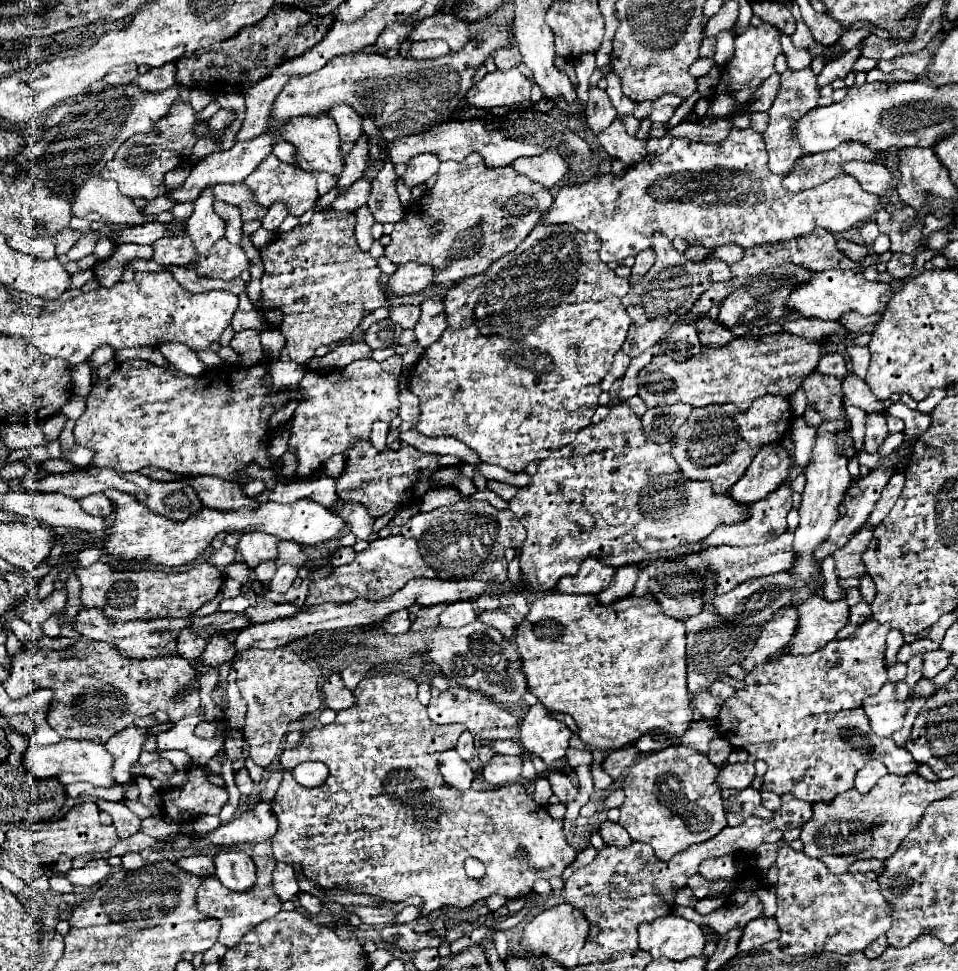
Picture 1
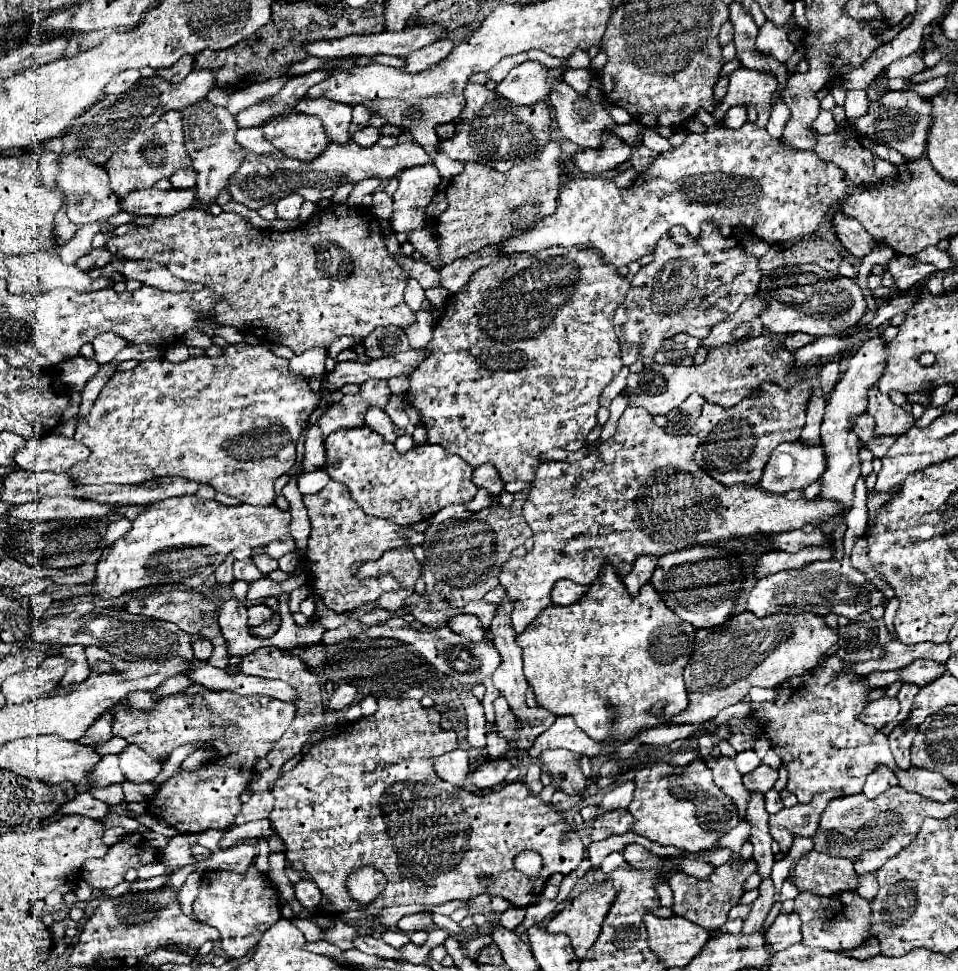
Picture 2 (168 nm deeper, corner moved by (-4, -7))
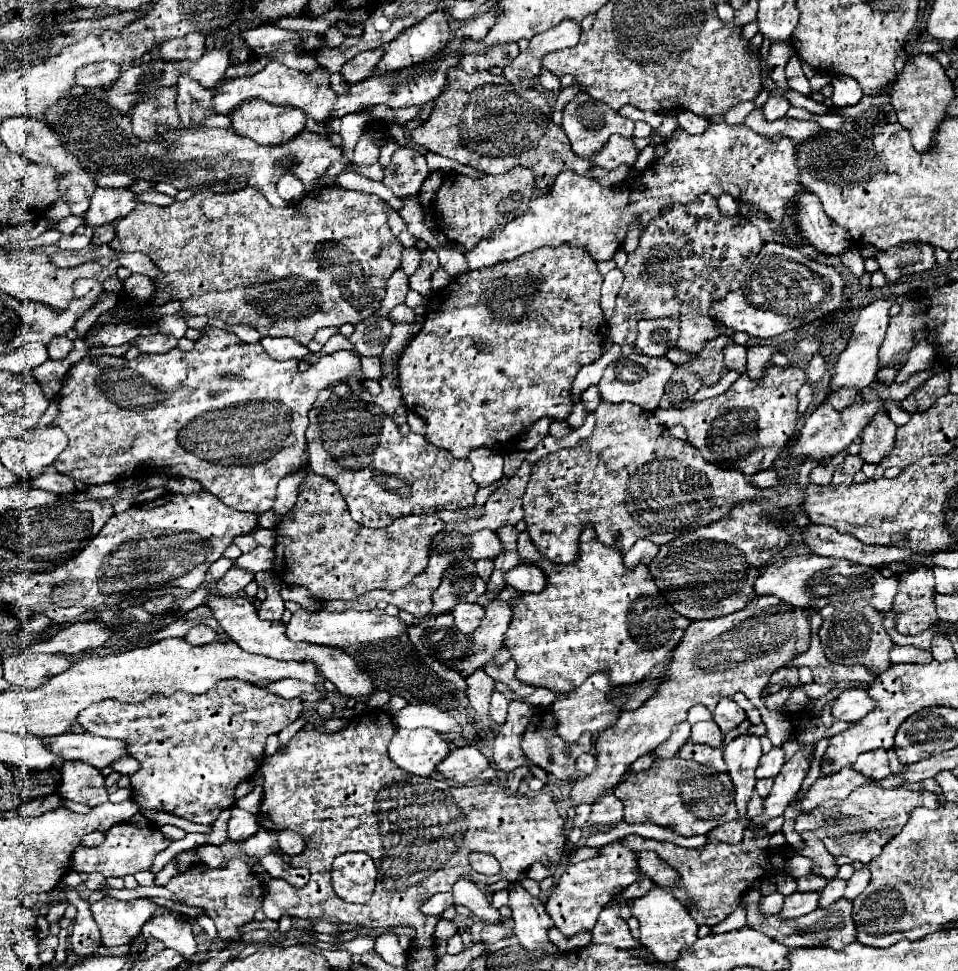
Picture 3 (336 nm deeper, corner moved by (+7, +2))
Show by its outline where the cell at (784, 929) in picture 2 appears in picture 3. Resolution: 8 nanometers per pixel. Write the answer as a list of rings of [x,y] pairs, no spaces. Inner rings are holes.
[[[794,892],[784,898],[784,908],[780,912],[782,918],[798,918],[818,908],[820,892]]]

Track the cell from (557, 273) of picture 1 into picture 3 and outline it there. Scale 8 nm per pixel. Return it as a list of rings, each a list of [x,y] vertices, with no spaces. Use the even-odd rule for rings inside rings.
[[[546,246],[532,254],[522,254],[520,258],[514,258],[510,262],[498,262],[496,266],[490,266],[484,270],[472,270],[468,274],[456,276],[450,280],[448,286],[434,292],[430,298],[430,304],[426,306],[426,320],[424,320],[420,332],[408,342],[408,346],[404,348],[404,352],[398,360],[398,378],[400,378],[400,390],[402,390],[404,404],[408,406],[410,412],[414,412],[426,420],[428,442],[452,452],[454,458],[466,458],[474,448],[482,448],[482,446],[506,452],[514,444],[514,438],[522,430],[528,430],[536,420],[540,420],[544,416],[550,416],[552,420],[566,420],[574,408],[574,402],[570,396],[570,386],[572,386],[578,370],[582,366],[598,360],[602,354],[602,342],[604,342],[604,332],[606,332],[606,318],[600,308],[602,280],[604,278],[598,272],[596,262],[592,262],[592,258],[590,258],[590,254],[586,254],[586,250],[572,250],[568,246],[558,246],[558,248]]]

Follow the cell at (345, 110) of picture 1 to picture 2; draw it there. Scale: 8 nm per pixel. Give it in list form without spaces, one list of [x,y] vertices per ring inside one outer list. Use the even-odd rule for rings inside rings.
[[[301,99],[295,111],[317,115],[323,121],[325,133],[331,137],[331,141],[339,145],[347,145],[351,141],[349,125],[351,125],[353,107],[347,107],[345,103],[335,103],[329,99]]]

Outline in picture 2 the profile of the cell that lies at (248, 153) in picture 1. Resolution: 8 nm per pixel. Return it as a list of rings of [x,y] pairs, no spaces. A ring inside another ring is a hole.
[[[147,189],[147,191],[135,191],[127,195],[127,199],[121,199],[123,211],[129,211],[133,215],[175,215],[183,209],[189,209],[195,201],[195,189]]]

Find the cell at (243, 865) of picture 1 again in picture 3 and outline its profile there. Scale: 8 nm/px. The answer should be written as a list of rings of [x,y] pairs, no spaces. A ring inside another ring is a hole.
[[[236,806],[232,808],[232,816],[230,816],[230,822],[228,822],[228,832],[230,832],[232,842],[244,842],[258,828],[260,828],[260,824],[258,824],[256,814],[250,814],[250,812],[240,810]]]

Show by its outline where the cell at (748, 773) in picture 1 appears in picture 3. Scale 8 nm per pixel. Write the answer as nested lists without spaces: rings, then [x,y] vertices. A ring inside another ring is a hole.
[[[772,748],[768,754],[762,756],[762,764],[756,768],[756,778],[776,778],[784,762],[784,750]]]

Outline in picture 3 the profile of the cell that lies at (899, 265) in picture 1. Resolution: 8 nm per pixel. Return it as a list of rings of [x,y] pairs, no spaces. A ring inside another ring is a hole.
[[[908,242],[894,246],[886,252],[878,252],[876,260],[890,282],[896,282],[906,274],[930,270],[936,264],[934,248],[926,242]]]

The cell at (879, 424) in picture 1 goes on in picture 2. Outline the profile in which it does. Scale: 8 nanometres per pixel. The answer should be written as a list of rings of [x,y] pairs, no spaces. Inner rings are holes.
[[[863,413],[863,415],[859,417],[859,423],[855,423],[855,433],[859,435],[859,439],[861,439],[863,443],[875,439],[875,419],[871,419],[871,415]]]

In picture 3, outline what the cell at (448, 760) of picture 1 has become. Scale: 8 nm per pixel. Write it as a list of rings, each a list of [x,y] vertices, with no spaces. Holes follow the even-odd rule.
[[[396,728],[396,734],[390,742],[390,758],[402,770],[416,776],[430,776],[436,772],[436,766],[448,756],[448,742],[430,728]]]

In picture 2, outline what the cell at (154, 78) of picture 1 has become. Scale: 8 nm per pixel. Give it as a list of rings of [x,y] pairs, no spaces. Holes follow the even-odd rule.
[[[185,55],[185,57],[181,57],[175,65],[167,67],[167,69],[159,69],[157,75],[159,75],[161,79],[169,81],[169,83],[181,83],[181,81],[193,71],[193,59],[195,59],[193,55]]]

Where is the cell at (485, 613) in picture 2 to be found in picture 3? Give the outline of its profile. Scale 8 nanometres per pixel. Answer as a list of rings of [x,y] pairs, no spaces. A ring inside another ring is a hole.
[[[456,560],[446,568],[438,590],[432,594],[430,614],[446,614],[456,606],[456,602],[476,602],[484,592],[486,582],[478,576],[474,560]]]

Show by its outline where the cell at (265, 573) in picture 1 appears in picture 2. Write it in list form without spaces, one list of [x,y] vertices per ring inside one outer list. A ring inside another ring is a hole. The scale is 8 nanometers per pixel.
[[[255,553],[255,555],[253,555],[253,563],[257,565],[257,569],[259,569],[263,575],[269,575],[273,569],[277,569],[277,561],[271,559],[271,557],[265,555],[265,553]]]

